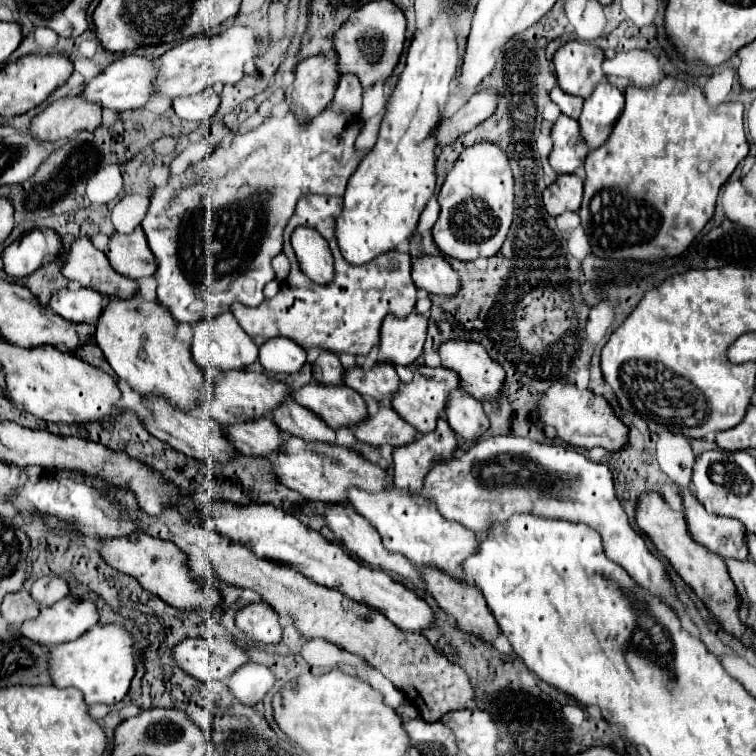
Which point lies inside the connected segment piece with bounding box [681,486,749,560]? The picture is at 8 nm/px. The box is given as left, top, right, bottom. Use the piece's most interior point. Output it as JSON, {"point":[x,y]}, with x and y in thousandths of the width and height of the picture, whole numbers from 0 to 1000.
{"point":[959,709]}

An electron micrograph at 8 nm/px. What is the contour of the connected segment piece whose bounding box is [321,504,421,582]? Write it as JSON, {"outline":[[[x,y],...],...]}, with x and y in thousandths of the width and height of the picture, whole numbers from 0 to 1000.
{"outline":[[[430,667],[427,677],[425,677],[433,698],[443,706],[443,712],[464,730],[470,733],[475,741],[480,741],[483,746],[491,746],[507,757],[517,757],[517,759],[525,759],[530,765],[541,765],[546,770],[554,770],[557,767],[557,759],[554,754],[533,735],[533,733],[522,733],[522,730],[515,730],[512,725],[507,725],[507,717],[504,717],[504,709],[501,704],[480,685],[475,683],[462,667]]]}

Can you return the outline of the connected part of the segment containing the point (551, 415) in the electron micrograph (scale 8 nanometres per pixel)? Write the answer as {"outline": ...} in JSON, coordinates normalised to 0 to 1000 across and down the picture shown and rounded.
{"outline":[[[737,505],[721,519],[721,524],[716,524],[710,548],[721,563],[731,563],[737,569],[737,577],[755,590],[763,593],[795,590],[803,598],[813,598],[829,587],[832,566],[811,548],[806,532],[798,524],[787,524],[782,516],[766,516],[758,508]]]}

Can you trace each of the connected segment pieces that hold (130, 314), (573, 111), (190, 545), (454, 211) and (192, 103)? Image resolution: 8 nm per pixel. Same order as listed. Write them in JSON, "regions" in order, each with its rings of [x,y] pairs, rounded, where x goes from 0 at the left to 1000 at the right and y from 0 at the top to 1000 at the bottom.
{"regions":[[[[181,386],[168,397],[144,392],[123,447],[152,495],[168,503],[179,519],[187,524],[213,521],[234,540],[258,540],[266,524],[274,524],[279,516],[274,511],[274,500],[253,471],[253,460],[237,452],[231,439],[234,426],[229,423],[224,407],[210,402],[210,397],[189,399],[187,389]]],[[[734,114],[734,116],[729,119],[729,132],[742,143],[742,148],[745,148],[747,153],[761,156],[761,159],[766,156],[769,143],[771,143],[771,130],[766,130],[766,127],[755,127],[755,124],[745,122],[739,114]]],[[[187,672],[165,675],[194,706],[231,717],[250,738],[247,746],[263,762],[271,762],[271,746],[279,746],[284,762],[306,775],[332,778],[337,780],[369,815],[388,817],[393,836],[401,844],[427,844],[435,847],[454,860],[475,868],[478,873],[488,876],[499,884],[512,899],[525,907],[538,926],[552,937],[554,947],[565,955],[583,952],[591,942],[618,937],[623,926],[628,926],[628,910],[618,894],[618,889],[594,876],[583,862],[578,862],[570,849],[560,839],[536,839],[525,828],[520,828],[507,812],[499,807],[459,791],[454,783],[427,778],[401,759],[390,757],[390,751],[340,738],[332,728],[321,725],[319,720],[308,720],[306,714],[290,709],[284,701],[269,693],[247,690],[237,677],[221,672],[213,683],[194,683]]],[[[634,185],[618,196],[591,228],[578,265],[583,283],[573,299],[573,317],[583,333],[612,347],[657,336],[681,283],[681,238],[665,196],[649,185]]],[[[271,116],[269,122],[258,127],[237,127],[229,132],[229,146],[237,156],[253,159],[253,161],[269,161],[279,156],[290,143],[290,127],[282,116]]]]}

